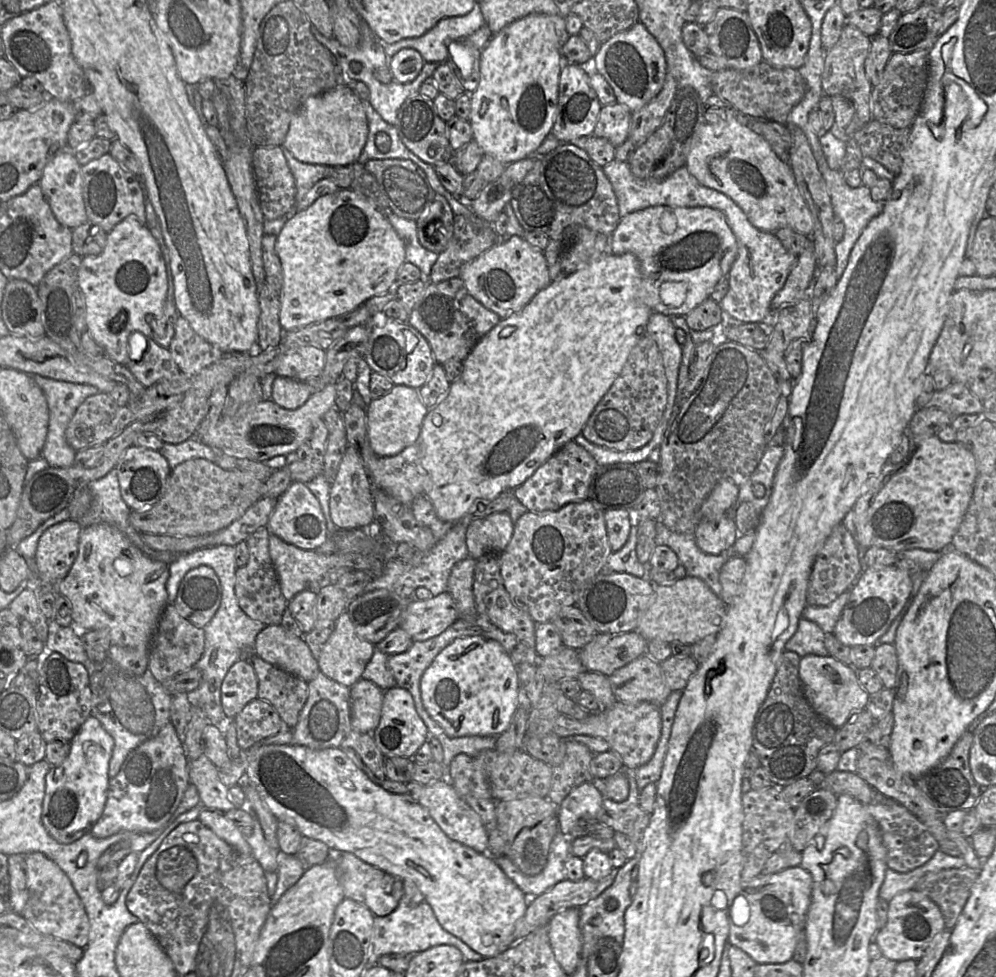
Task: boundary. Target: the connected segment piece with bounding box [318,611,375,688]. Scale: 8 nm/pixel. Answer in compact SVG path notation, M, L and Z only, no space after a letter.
M345 611L334 622L332 633L322 648L319 669L350 688L361 679L374 649L375 645L358 636Z

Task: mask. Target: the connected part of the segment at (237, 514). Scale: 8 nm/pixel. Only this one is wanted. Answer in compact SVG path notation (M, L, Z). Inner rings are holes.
M190 459L172 468L161 499L142 511L130 512L130 523L140 533L173 537L194 537L220 531L243 516L246 510L263 497L264 482L248 472L225 470L206 459Z

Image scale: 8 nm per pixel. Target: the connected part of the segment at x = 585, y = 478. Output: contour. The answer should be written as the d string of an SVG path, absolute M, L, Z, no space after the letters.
M574 440L569 441L513 490L514 497L532 512L556 511L568 503L587 500L597 466L596 460L584 447Z

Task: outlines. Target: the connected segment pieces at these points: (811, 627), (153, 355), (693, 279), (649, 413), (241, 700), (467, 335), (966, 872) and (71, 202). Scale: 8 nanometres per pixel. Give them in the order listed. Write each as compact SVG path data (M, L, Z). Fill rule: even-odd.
M801 617L795 634L786 642L785 650L793 651L800 657L808 654L829 655L825 643L825 632L813 621Z
M142 334L135 335L141 337L144 342L147 341L148 348L143 358L132 358L136 364L127 368L145 388L161 379L171 379L181 373L168 348L160 346L153 338L147 340Z
M652 206L641 210L637 210L622 217L610 236L609 246L607 251L616 255L632 253L636 256L640 265L641 280L640 280L640 299L645 303L652 312L660 312L667 316L686 316L692 309L701 304L705 299L710 298L716 284L724 277L727 277L730 268L737 256L737 240L733 234L724 214L710 207L670 207L670 206ZM665 212L671 213L676 220L676 229L672 233L666 233L661 229L660 220Z
M643 336L632 348L613 384L596 405L581 434L594 444L617 451L636 450L647 444L667 403L667 378L656 342Z
M248 659L237 660L221 684L221 706L228 718L234 718L246 704L257 698L258 678Z
M454 277L439 283L428 283L422 298L411 310L407 323L423 335L436 363L443 365L451 359L464 361L480 339L500 320L495 312L469 293L460 277Z
M966 866L927 873L914 890L924 893L939 907L946 929L952 930L979 873L980 870Z
M64 150L45 166L39 180L55 218L72 230L88 221L81 169L73 151Z

